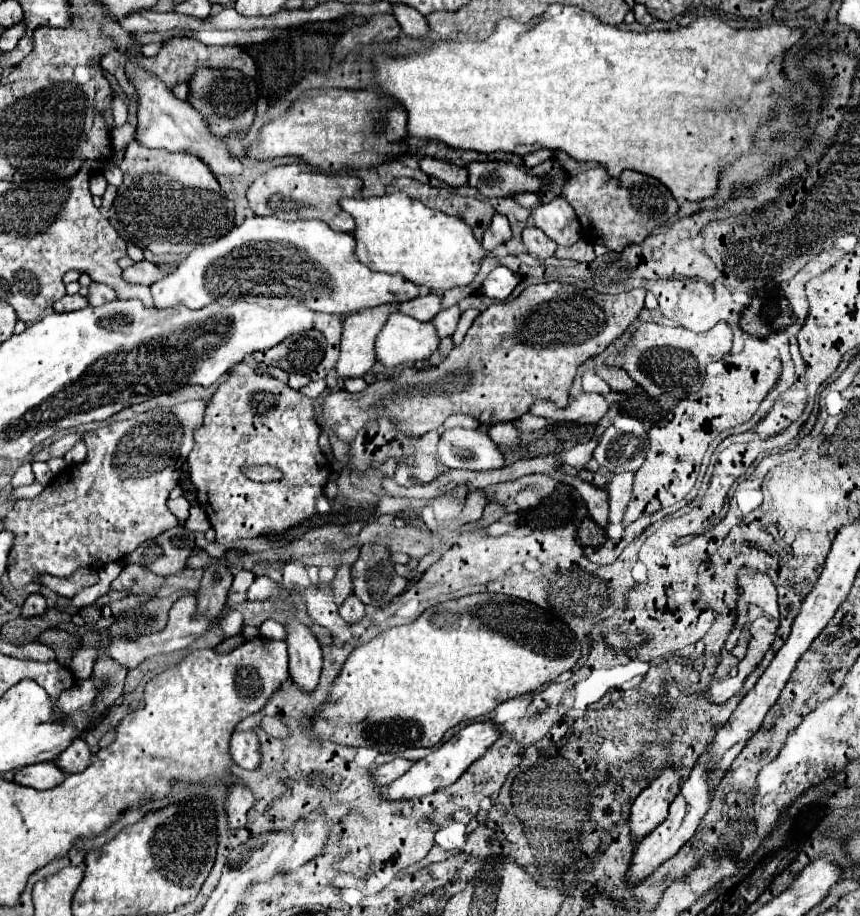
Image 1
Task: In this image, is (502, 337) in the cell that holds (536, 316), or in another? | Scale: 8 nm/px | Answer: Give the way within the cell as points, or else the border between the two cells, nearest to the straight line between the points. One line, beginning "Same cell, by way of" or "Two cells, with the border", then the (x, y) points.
Same cell, by way of (525, 334)

